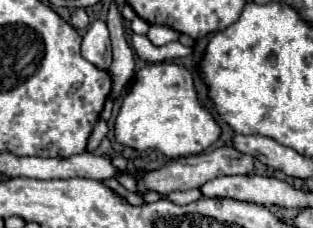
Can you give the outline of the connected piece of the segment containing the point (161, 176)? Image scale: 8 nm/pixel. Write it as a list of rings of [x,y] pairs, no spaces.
[[[216,148],[212,152],[202,152],[196,156],[188,158],[178,158],[170,164],[166,164],[160,170],[150,170],[142,180],[138,180],[140,190],[156,190],[160,194],[168,194],[174,190],[190,190],[190,188],[200,188],[212,178],[218,176],[228,176],[228,174],[250,174],[254,170],[254,158],[248,154],[238,152],[236,148]]]

